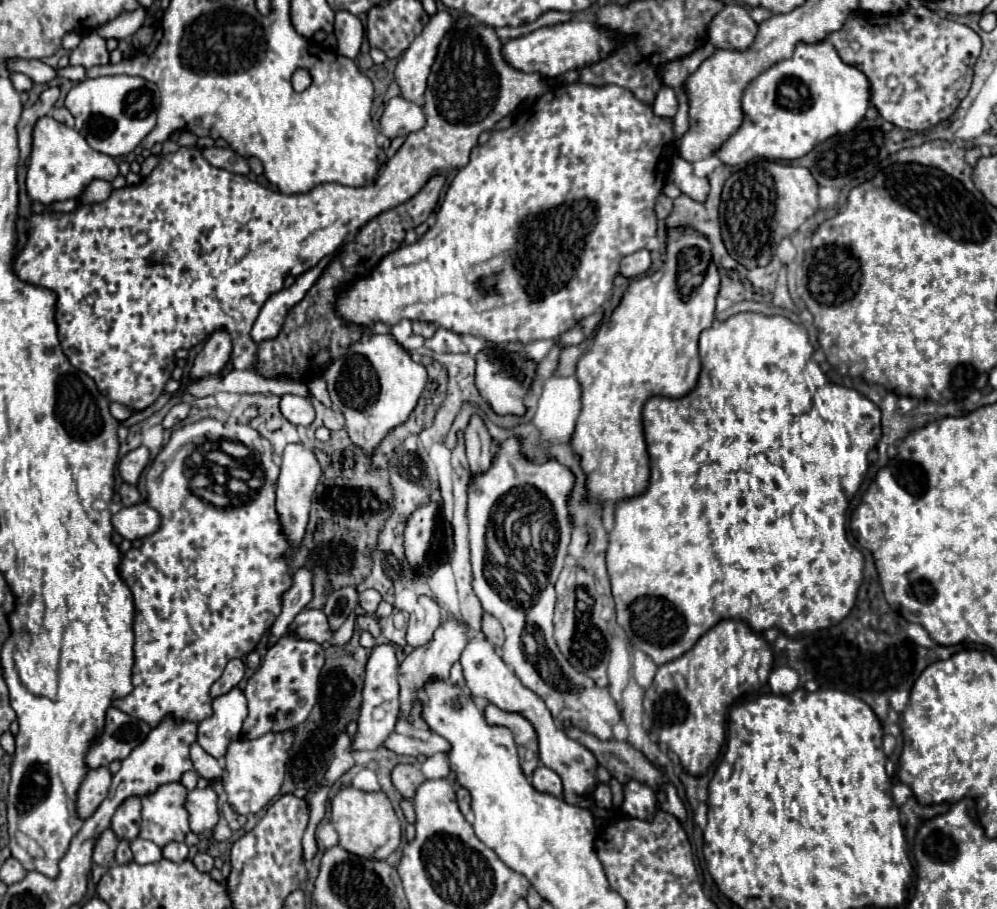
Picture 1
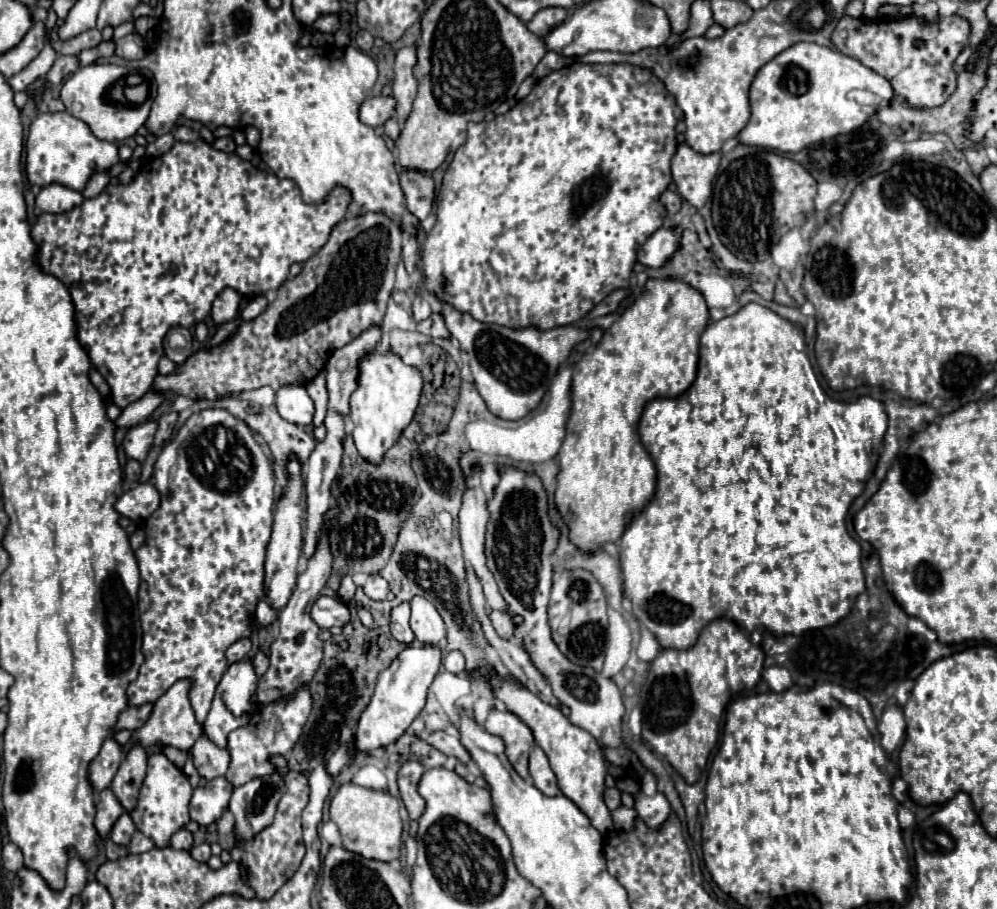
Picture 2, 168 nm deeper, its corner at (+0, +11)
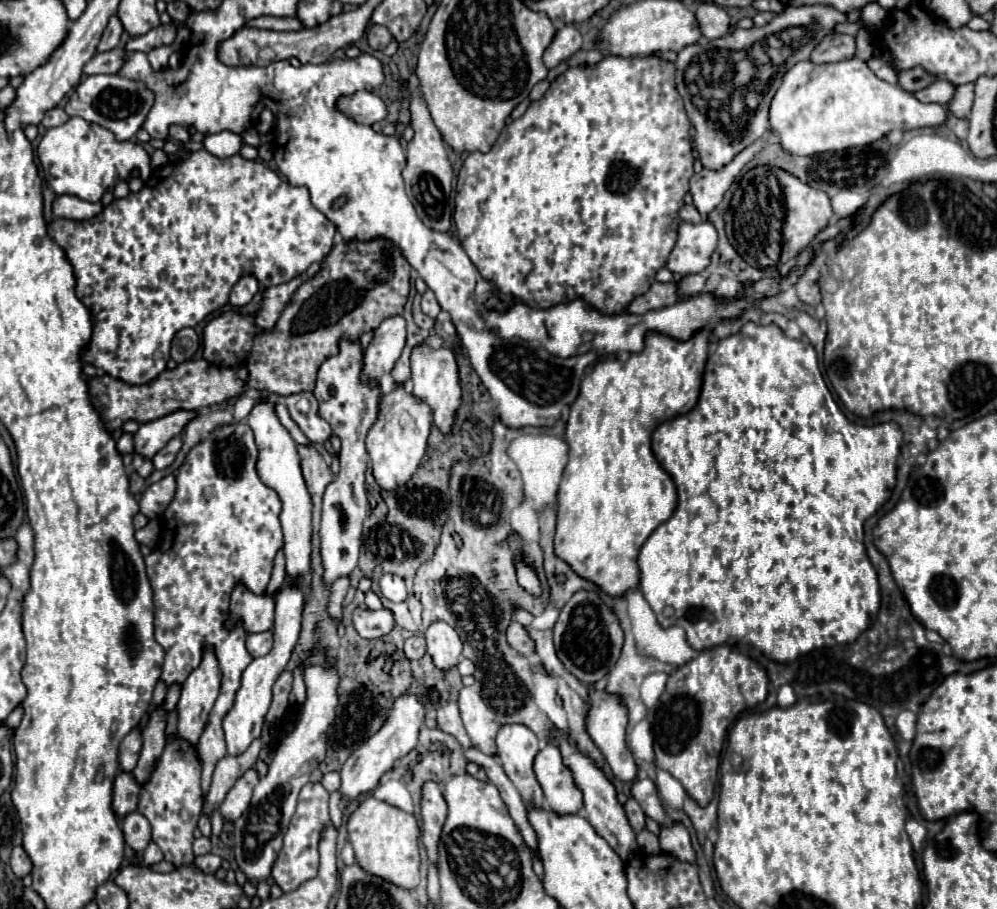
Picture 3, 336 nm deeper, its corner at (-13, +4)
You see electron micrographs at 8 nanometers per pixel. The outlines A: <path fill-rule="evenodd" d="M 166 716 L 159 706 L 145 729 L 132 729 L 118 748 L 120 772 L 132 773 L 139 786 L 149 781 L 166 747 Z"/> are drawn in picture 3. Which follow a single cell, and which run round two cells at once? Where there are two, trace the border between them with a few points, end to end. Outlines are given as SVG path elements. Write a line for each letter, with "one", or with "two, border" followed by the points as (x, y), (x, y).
A: two, border (141, 731), (140, 752), (132, 772)

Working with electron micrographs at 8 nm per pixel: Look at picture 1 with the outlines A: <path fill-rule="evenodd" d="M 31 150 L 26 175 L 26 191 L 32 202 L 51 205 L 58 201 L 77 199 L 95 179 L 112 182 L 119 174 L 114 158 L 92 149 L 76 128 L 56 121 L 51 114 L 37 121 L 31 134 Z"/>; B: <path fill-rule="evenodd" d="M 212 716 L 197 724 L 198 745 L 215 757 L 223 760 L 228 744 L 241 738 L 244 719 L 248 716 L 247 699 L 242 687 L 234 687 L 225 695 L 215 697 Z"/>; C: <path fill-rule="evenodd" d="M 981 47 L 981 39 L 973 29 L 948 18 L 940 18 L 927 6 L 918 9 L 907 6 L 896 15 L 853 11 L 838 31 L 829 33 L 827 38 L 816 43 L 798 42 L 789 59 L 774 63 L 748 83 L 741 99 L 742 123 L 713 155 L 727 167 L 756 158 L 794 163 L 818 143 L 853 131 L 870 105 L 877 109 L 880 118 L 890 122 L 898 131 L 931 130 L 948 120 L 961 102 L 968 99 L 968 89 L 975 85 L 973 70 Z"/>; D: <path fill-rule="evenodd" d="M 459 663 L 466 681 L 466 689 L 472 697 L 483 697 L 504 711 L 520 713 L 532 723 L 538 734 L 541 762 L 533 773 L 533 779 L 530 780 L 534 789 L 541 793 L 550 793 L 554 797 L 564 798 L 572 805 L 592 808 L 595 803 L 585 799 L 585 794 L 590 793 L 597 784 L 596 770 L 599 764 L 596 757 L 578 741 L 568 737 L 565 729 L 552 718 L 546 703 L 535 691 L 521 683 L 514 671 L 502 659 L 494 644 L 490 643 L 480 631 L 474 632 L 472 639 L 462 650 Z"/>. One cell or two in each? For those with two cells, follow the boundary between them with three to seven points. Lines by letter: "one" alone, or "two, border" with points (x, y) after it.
A: one
B: one
C: two, border (827, 37), (837, 54), (847, 64), (855, 66), (867, 79), (871, 104)
D: two, border (541, 764), (551, 768), (557, 774), (562, 783), (563, 797)

